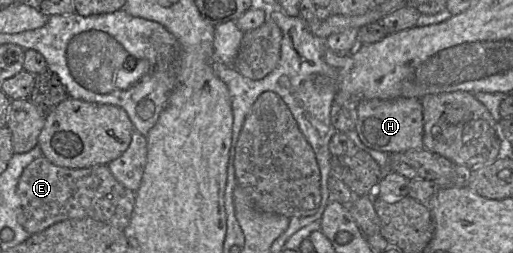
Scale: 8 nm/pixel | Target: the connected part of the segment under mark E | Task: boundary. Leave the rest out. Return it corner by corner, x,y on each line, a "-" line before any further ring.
44,156
33,160
23,170
17,194
21,203
19,223
30,234
66,219
80,218
93,218
124,230
135,205
135,192
124,187
107,165
67,168
54,165

